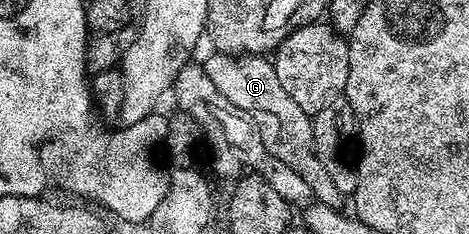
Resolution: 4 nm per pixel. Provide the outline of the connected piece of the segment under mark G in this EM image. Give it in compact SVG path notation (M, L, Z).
M212 52L208 59L203 59L202 65L206 76L214 80L214 88L218 88L226 100L233 102L255 120L268 153L278 156L282 164L294 168L294 172L298 172L298 176L310 184L315 201L339 207L342 196L338 188L334 188L330 172L326 172L322 160L316 154L316 147L312 145L312 119L302 112L302 108L298 108L298 104L294 104L294 100L290 100L286 88L282 88L282 83L278 81L275 65L264 56L248 56L241 60L237 55L219 52Z

